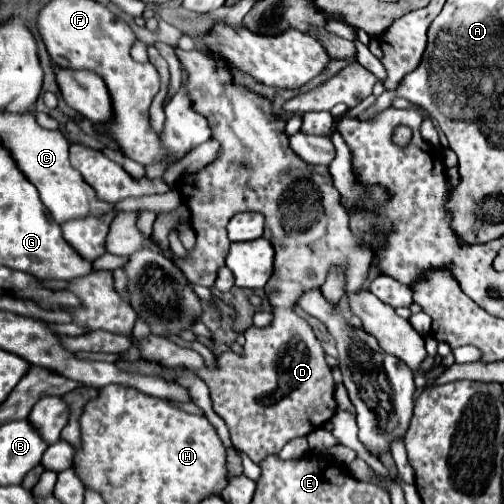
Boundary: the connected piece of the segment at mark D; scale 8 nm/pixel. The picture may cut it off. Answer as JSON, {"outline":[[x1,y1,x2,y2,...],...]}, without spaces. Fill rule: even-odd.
{"outline":[[176,49,176,53,190,73,188,89,190,89,190,99,194,103,194,109,198,113,206,115,206,119,210,121,214,139,220,141,220,145,222,145,218,159,212,165,204,167,196,175,182,177,182,181,178,183,180,195,192,211,192,227,196,231,194,251,190,251,188,259,178,257,178,265,182,265,182,271,190,283,212,287,218,277,218,269,226,265,226,255,230,249,230,239,226,233,228,221,236,213,242,213,242,211,264,213,266,215,264,237,272,241,274,251,276,251,274,275,270,277,270,281,264,287,266,297,272,305,272,321,270,321,270,325,266,325,262,329,260,327,246,329,244,353,236,355,234,351,226,351,226,353,216,355,216,369,208,369,202,356,195,350,178,347,176,343,172,343,164,337,158,337,158,335,148,335,146,339,140,339,136,343,136,347,140,351,140,359,144,359,144,361,156,361,166,367,185,366,194,375,198,375,210,389,210,399,212,399,214,411,216,411,216,415,220,415,224,419,224,423,230,431,232,445,236,449,240,449,242,453,246,453,254,463,260,463,268,455,276,455,290,439,308,435,316,427,322,427,322,423,332,419,332,415,336,413,336,399,334,399,336,383,332,379,330,367,326,365,324,351,318,351,318,341,314,341,314,337,302,335,300,319,294,313,296,301,308,289,320,289,324,285,330,267,344,265,344,275,346,275,344,293,348,297,350,313,360,317,362,329,378,341,378,345,384,353,398,357,410,369,418,369,422,359,426,357,424,339,420,333,414,331,414,327,406,319,398,317,390,305,382,303,376,295,372,295,362,285,362,281,368,279,372,258,381,243,382,236,374,233,375,242,372,243,364,238,356,238,350,233,346,211,340,205,340,193,332,183,332,175,330,175,328,167,314,167,314,165,308,165,302,159,298,159,298,155,288,147,288,135,284,133,286,123,272,113,270,101,264,97,258,97,256,93,252,93,244,87,238,87,232,81,232,75,226,67,216,65,216,61,212,61,206,53,202,53,198,49,196,51],[366,243,369,244,367,249,364,247]]}

